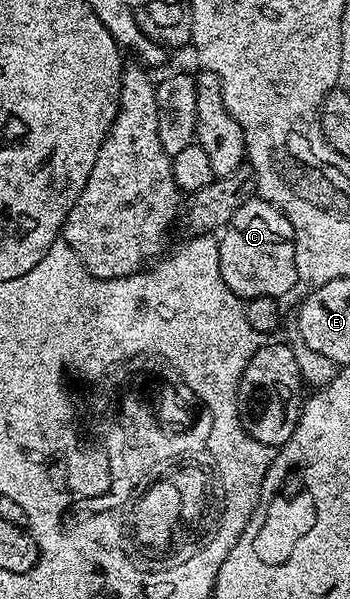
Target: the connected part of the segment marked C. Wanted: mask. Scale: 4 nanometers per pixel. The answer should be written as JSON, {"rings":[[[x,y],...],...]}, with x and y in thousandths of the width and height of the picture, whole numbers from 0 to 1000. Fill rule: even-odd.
{"rings":[[[720,327],[666,354],[626,399],[626,439],[643,474],[680,497],[734,494],[806,499],[854,471],[843,432],[837,374],[797,349],[754,331]]]}

